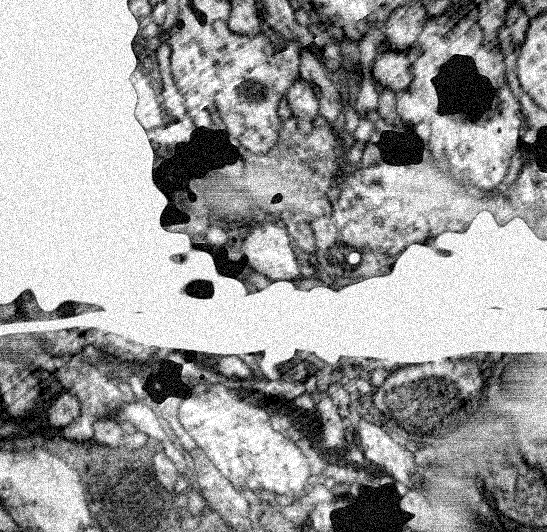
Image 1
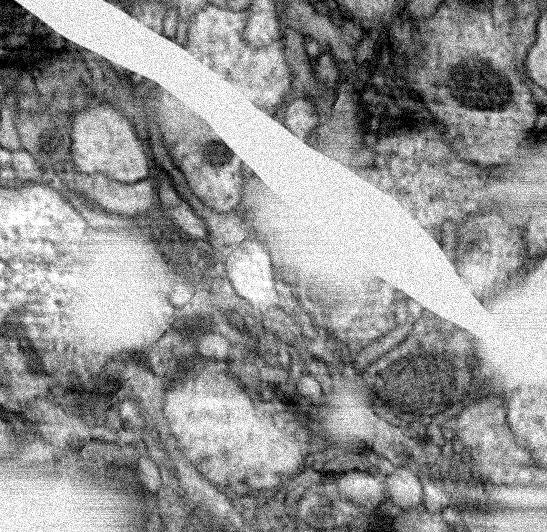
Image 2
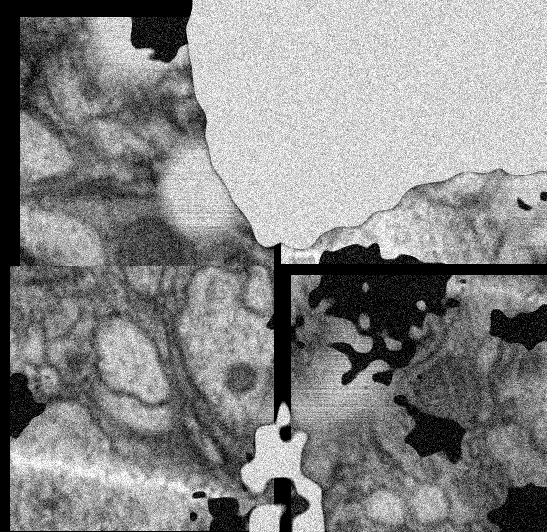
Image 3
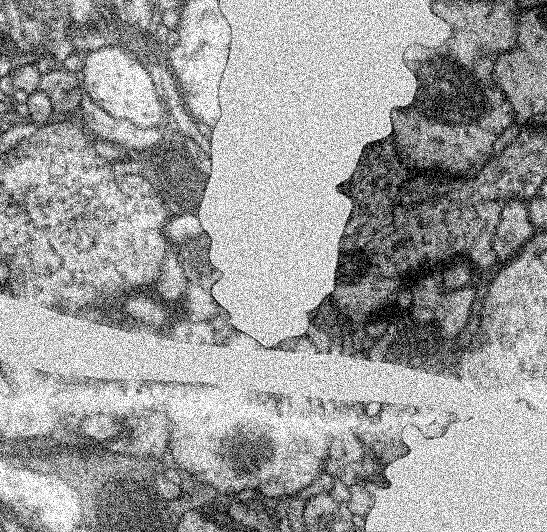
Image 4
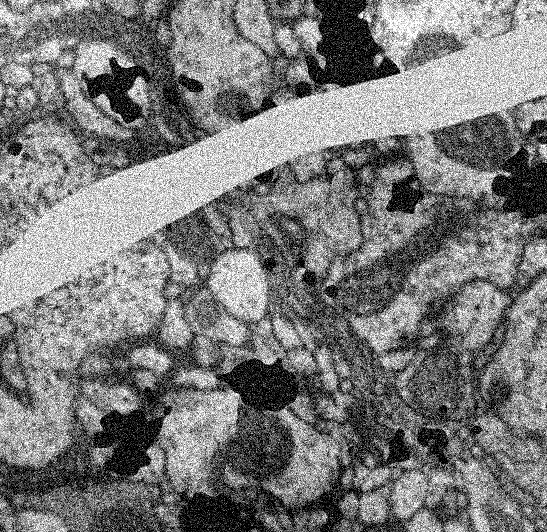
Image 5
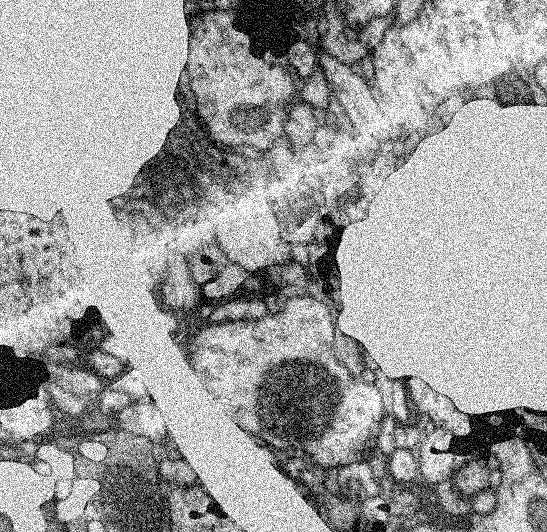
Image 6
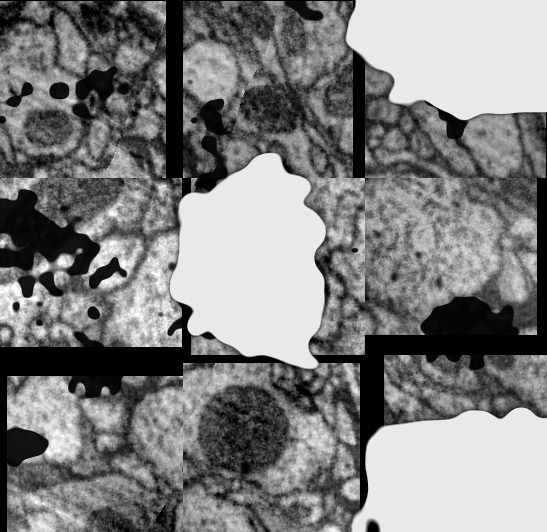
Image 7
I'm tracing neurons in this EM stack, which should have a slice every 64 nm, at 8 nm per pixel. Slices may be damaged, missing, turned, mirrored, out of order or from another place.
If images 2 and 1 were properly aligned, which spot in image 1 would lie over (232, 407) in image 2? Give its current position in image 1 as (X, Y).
(247, 418)

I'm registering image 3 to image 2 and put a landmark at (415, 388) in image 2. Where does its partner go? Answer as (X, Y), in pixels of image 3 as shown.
(443, 404)

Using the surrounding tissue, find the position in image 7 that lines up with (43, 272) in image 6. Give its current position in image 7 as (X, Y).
(441, 233)

